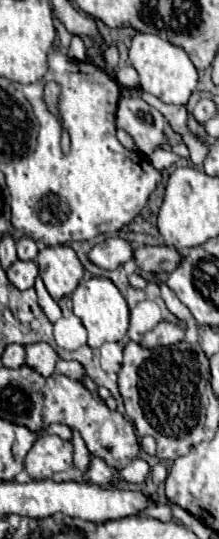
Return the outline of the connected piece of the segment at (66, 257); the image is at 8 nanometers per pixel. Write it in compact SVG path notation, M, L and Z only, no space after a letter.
M68 245L40 249L36 263L40 267L40 277L42 277L48 293L56 301L64 295L70 295L84 275L82 263L78 261L72 247L68 247Z

